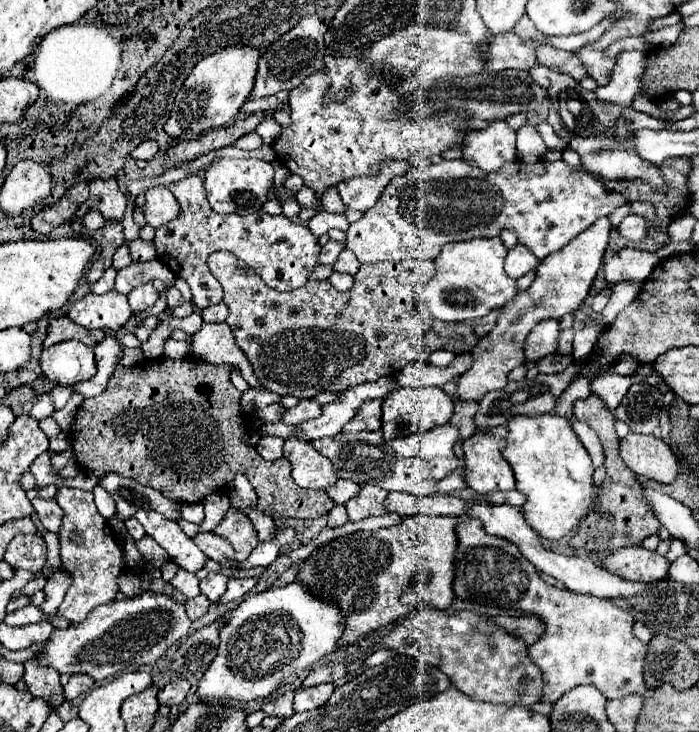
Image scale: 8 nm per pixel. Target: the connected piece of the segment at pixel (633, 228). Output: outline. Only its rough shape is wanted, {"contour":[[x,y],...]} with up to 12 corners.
{"contour":[[628,214],[620,234],[632,242],[646,238],[646,220]]}

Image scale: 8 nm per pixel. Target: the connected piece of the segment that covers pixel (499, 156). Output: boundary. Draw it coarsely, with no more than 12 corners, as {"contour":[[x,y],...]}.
{"contour":[[504,120],[464,142],[462,160],[488,174],[516,160],[516,132]]}

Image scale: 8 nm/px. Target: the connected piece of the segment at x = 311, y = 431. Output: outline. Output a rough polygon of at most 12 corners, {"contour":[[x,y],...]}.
{"contour":[[392,376],[362,382],[300,424],[304,440],[336,436],[368,400],[396,388]]}

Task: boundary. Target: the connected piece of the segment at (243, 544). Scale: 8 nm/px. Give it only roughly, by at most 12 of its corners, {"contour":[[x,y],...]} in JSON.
{"contour":[[228,510],[214,534],[244,562],[258,544],[248,516]]}

